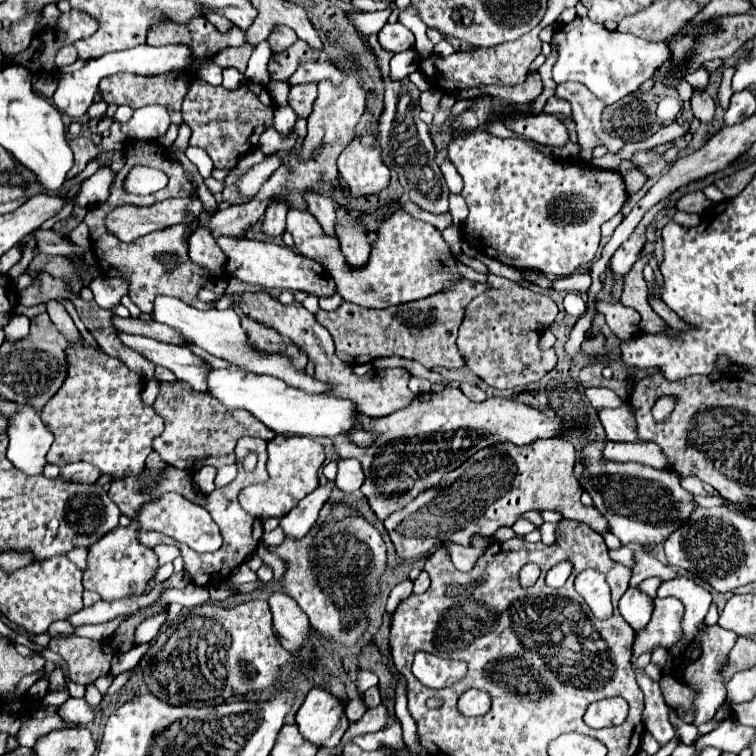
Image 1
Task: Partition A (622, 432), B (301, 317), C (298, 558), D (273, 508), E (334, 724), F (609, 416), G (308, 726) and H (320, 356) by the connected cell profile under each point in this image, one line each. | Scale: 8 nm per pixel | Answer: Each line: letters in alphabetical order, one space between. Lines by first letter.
A F
B H
C
D
E G

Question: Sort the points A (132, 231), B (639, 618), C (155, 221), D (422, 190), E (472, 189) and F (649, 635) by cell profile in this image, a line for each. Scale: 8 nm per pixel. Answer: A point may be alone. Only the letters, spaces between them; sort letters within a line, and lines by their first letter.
A C
B
D
E
F

